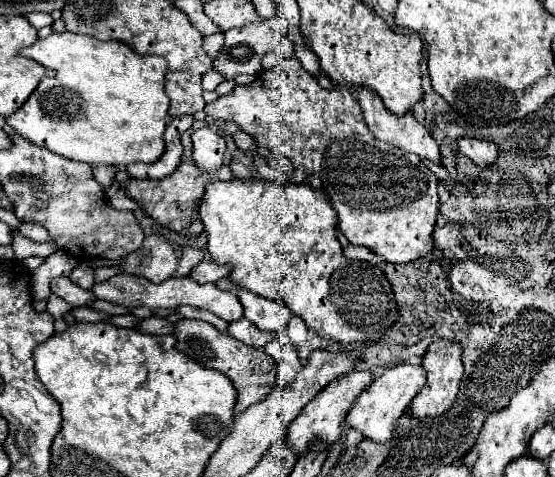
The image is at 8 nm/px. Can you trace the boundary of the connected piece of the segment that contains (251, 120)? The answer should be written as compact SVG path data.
M288 58L270 70L262 70L252 84L234 86L230 94L206 104L204 112L214 120L238 124L242 132L252 136L258 150L266 148L258 152L260 156L268 156L268 152L286 156L294 168L304 166L306 176L316 176L338 212L338 226L350 244L366 246L392 264L414 262L432 250L432 230L440 206L438 178L416 154L402 152L396 146L376 140L364 122L360 104L348 88L320 88L318 80L308 74L296 58Z

